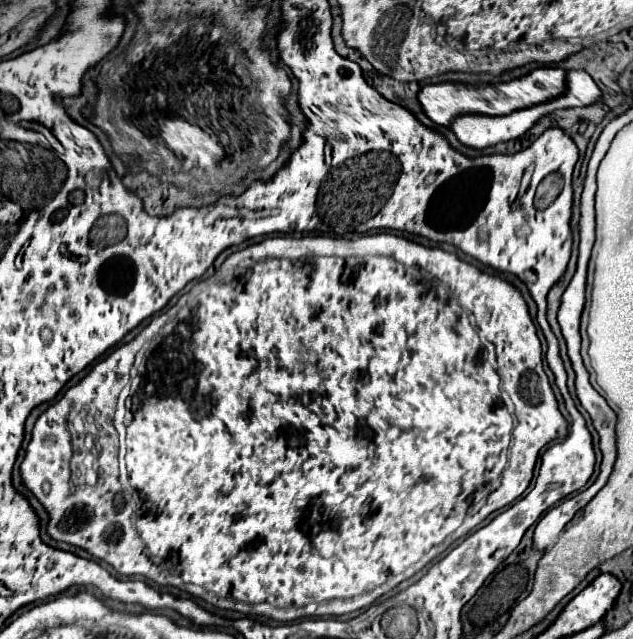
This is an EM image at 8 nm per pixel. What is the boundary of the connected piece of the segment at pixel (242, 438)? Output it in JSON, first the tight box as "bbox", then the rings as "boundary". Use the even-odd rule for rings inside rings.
{"bbox":[19,233,567,623],"boundary":[[[393,233],[351,239],[284,235],[268,237],[233,253],[215,277],[197,283],[163,313],[163,327],[145,327],[131,343],[99,361],[81,383],[71,387],[37,419],[33,439],[27,445],[19,471],[21,483],[37,497],[49,515],[47,533],[51,539],[89,551],[95,559],[109,563],[121,575],[143,575],[159,585],[177,587],[219,609],[263,615],[279,623],[289,623],[303,617],[345,615],[369,607],[375,599],[423,569],[433,557],[465,536],[487,515],[513,503],[529,487],[539,451],[549,441],[563,439],[565,435],[567,421],[557,409],[557,399],[543,371],[541,343],[535,325],[521,293],[511,283],[487,275],[477,266],[440,248],[423,247]],[[136,361],[137,375],[131,379],[131,365]],[[193,371],[197,371],[197,385],[191,389],[185,379],[191,377]],[[130,380],[131,395],[130,389],[125,387]],[[183,395],[191,395],[189,403],[183,403]],[[113,415],[118,430],[123,430],[125,422],[127,453],[120,450],[118,455],[119,438],[113,427]]]}

